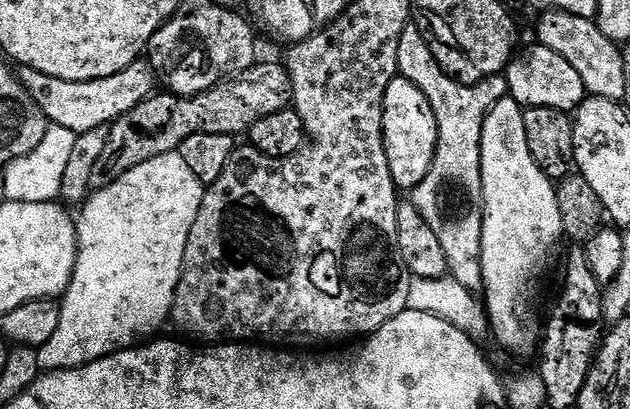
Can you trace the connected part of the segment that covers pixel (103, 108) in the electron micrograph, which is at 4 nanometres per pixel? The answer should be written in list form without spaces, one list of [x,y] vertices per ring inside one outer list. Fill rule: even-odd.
[[[142,65],[112,73],[112,77],[100,77],[96,81],[64,81],[60,77],[48,77],[48,73],[40,73],[24,66],[19,66],[17,70],[17,82],[42,110],[47,120],[55,127],[72,129],[79,133],[112,123],[136,109],[136,105],[143,103],[152,94],[151,72]]]

